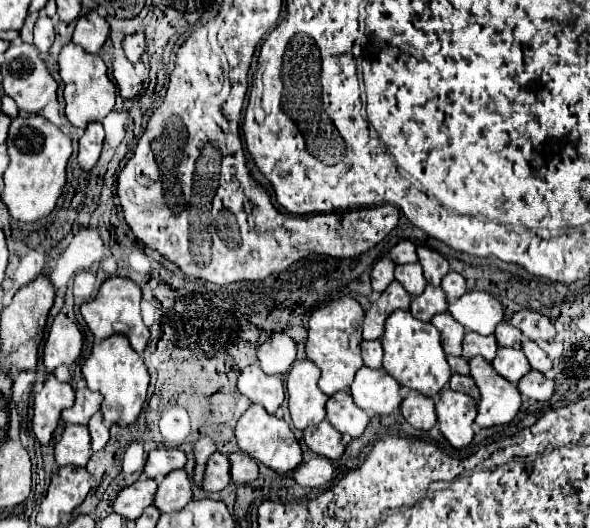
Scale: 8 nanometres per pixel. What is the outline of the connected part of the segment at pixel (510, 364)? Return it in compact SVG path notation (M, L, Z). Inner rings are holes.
M499 347L497 357L493 359L493 367L497 369L499 375L503 375L511 383L517 383L525 373L531 371L531 365L525 353L509 347Z

